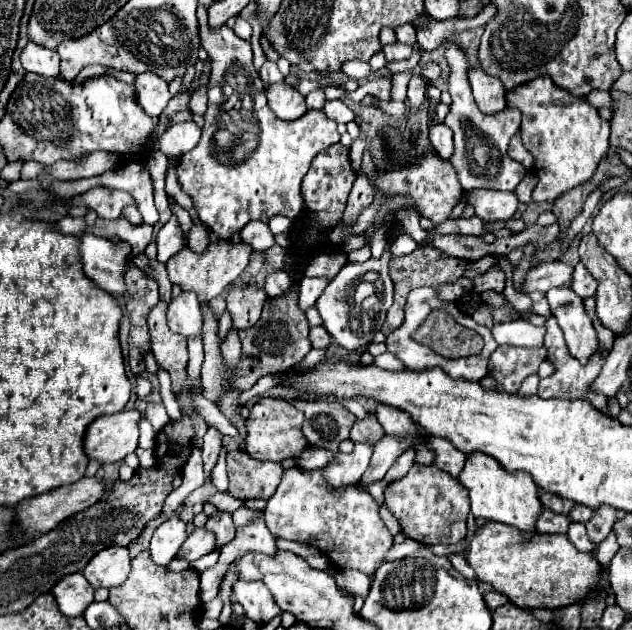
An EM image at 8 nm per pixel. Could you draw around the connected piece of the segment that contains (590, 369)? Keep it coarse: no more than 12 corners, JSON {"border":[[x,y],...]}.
{"border":[[554,318],[544,346],[554,374],[540,380],[540,398],[582,398],[596,410],[608,396],[592,388],[604,350],[582,366],[570,356]]}

